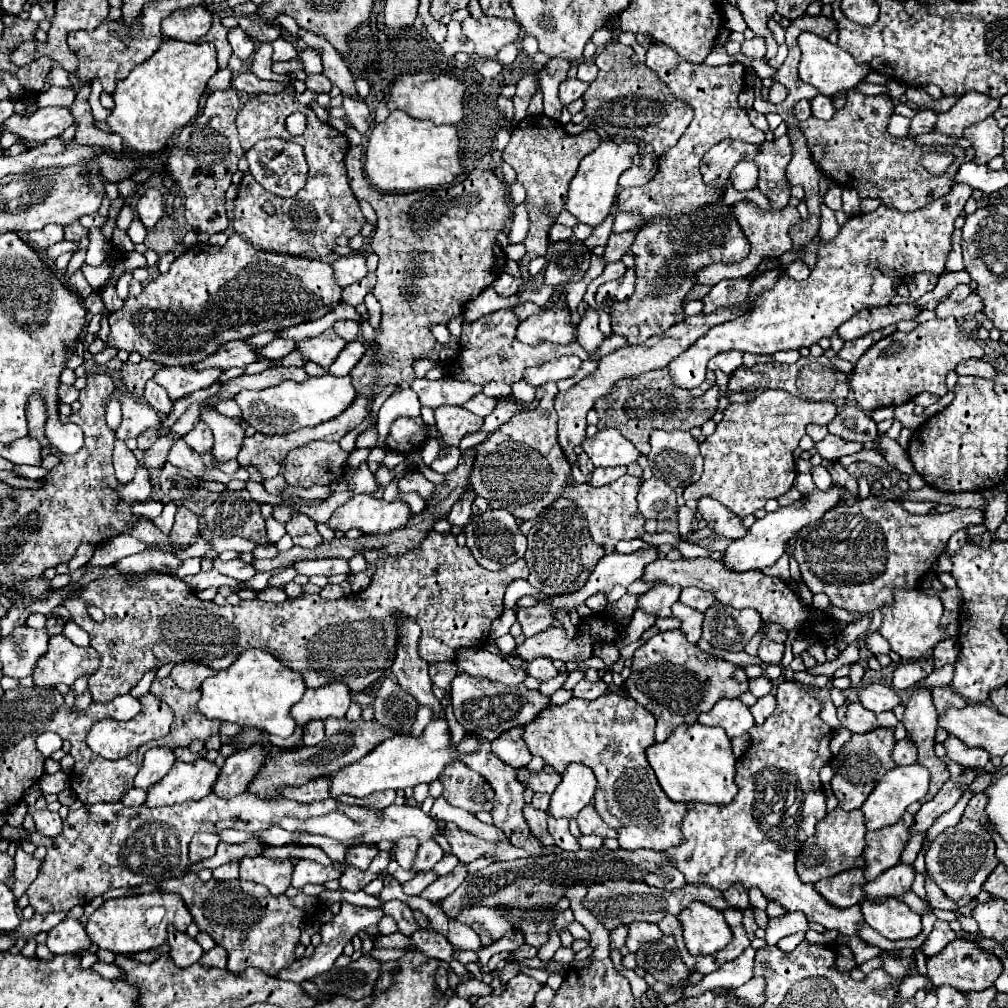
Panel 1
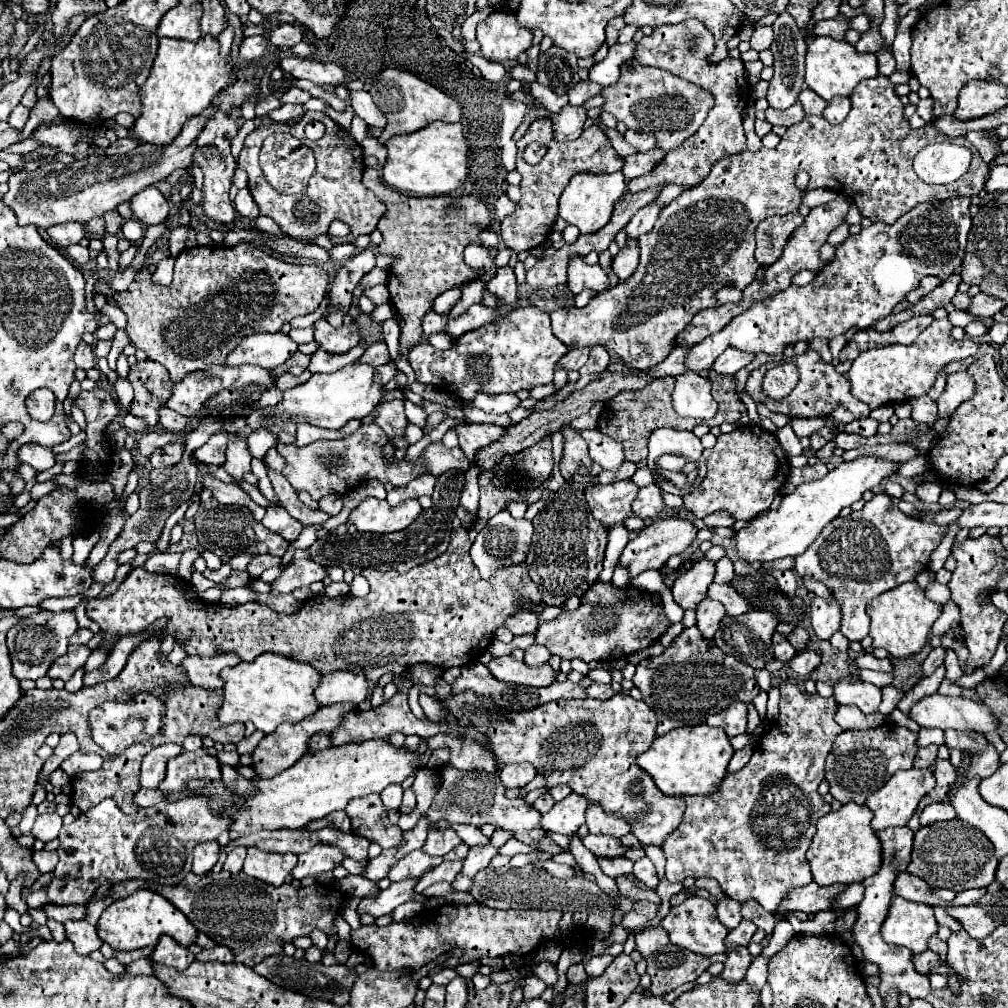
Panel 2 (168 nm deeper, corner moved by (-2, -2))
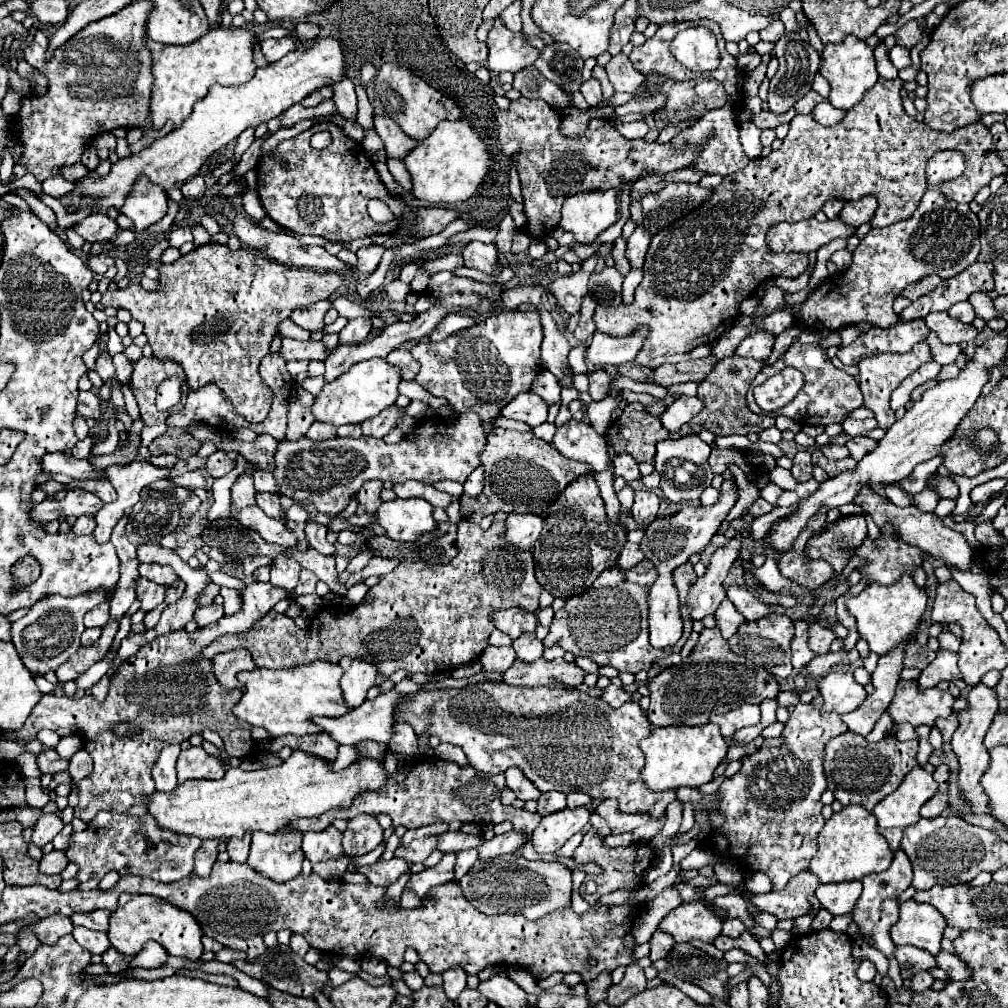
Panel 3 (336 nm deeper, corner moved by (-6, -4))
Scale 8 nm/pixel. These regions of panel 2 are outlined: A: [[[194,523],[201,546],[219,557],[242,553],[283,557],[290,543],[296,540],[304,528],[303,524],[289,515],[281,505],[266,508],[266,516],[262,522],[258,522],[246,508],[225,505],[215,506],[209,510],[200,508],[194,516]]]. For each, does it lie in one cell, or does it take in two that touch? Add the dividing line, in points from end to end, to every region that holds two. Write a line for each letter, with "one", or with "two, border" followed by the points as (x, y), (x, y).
A: two, border (262, 522), (266, 527), (290, 542)

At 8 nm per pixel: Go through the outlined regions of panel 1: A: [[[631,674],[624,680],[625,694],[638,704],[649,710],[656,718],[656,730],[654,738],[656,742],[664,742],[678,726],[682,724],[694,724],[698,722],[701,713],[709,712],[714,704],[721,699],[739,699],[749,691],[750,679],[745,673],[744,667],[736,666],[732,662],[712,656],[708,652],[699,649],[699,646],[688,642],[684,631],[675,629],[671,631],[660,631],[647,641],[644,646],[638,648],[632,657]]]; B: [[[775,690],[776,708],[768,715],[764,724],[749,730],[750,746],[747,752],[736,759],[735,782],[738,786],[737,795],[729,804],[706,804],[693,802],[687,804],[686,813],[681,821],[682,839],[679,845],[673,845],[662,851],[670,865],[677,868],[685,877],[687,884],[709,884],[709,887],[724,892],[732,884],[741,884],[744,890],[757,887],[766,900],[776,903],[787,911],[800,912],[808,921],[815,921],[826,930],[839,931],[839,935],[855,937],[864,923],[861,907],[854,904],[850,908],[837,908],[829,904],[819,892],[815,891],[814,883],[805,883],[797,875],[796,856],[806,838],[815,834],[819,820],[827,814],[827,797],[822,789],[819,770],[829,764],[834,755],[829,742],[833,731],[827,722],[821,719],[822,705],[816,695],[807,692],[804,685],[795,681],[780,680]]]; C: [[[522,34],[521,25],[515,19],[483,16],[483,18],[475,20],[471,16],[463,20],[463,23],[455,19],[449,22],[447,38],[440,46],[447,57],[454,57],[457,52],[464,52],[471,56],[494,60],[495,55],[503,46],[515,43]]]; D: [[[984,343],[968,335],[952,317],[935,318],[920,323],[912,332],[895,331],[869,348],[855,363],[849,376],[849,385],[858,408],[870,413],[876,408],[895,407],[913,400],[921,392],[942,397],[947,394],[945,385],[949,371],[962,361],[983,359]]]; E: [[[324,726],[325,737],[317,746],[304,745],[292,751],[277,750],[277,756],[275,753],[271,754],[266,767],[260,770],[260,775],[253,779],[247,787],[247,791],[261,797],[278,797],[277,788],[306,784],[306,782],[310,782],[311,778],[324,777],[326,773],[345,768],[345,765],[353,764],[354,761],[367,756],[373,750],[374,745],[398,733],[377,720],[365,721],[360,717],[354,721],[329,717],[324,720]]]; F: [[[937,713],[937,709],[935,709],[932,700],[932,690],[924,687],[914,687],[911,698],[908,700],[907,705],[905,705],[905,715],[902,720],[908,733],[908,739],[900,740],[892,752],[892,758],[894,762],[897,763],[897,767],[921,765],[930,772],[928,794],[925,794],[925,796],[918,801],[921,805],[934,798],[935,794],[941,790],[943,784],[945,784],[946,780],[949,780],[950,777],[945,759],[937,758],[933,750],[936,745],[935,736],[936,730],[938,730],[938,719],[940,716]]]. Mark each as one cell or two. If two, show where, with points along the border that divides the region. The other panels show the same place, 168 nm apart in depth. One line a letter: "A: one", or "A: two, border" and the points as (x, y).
A: one
B: one
C: two, border (462, 23), (462, 33), (473, 44), (475, 55)
D: one
E: one
F: two, border (908, 739), (917, 748), (918, 764)

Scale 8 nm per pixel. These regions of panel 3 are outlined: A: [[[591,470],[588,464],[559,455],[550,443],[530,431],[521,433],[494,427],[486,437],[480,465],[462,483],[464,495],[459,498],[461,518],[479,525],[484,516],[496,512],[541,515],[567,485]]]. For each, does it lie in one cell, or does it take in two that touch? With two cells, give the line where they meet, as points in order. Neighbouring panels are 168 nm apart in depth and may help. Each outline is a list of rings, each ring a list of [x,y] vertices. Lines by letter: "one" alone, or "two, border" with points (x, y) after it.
A: two, border (480, 465), (483, 469), (483, 486), (481, 491), (474, 497), (464, 495)

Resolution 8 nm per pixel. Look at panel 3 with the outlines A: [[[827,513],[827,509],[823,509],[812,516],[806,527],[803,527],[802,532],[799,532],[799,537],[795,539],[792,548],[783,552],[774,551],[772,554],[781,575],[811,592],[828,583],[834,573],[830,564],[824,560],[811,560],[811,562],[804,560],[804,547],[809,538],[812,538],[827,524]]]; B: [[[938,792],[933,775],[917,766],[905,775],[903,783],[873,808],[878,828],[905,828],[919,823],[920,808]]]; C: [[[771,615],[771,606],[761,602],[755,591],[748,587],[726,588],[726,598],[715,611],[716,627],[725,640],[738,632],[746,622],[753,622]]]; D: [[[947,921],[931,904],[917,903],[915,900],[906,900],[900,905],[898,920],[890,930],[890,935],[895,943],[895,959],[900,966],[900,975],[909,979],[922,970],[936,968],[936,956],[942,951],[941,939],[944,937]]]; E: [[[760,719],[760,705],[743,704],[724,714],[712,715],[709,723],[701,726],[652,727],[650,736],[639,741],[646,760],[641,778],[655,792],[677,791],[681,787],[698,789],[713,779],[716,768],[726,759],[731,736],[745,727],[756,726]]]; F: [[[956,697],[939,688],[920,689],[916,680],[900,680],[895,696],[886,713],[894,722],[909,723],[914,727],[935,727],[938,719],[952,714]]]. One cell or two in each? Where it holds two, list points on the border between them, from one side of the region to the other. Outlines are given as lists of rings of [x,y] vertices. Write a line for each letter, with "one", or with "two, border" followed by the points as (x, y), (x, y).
A: one
B: one
C: two, border (726, 596), (734, 607), (748, 620)
D: two, border (896, 946), (899, 944), (914, 945), (930, 952), (935, 957)
E: two, border (709, 721), (718, 726), (722, 736), (728, 742)
F: one

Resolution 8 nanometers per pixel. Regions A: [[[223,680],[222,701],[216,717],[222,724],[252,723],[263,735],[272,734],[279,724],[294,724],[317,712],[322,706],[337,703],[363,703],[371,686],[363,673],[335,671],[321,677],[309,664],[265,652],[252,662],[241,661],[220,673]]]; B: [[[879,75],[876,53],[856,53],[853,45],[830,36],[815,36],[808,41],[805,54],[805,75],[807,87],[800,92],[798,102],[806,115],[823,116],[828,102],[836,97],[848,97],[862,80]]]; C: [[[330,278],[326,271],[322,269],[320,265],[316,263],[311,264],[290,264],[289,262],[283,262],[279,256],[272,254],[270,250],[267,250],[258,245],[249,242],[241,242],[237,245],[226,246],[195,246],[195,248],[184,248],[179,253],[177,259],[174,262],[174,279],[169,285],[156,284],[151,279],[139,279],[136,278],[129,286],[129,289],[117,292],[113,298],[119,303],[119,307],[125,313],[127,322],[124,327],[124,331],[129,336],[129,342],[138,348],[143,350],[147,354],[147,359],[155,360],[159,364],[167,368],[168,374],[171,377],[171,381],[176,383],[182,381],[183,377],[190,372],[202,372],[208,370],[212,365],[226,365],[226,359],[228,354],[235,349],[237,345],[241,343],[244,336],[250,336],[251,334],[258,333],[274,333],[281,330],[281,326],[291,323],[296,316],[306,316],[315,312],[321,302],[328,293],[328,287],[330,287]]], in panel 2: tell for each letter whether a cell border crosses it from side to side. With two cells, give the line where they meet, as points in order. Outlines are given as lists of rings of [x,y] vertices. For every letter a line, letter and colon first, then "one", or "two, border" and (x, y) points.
A: two, border (322, 677), (313, 690), (316, 702), (320, 706)
B: two, border (807, 87), (812, 89), (827, 103)
C: one

